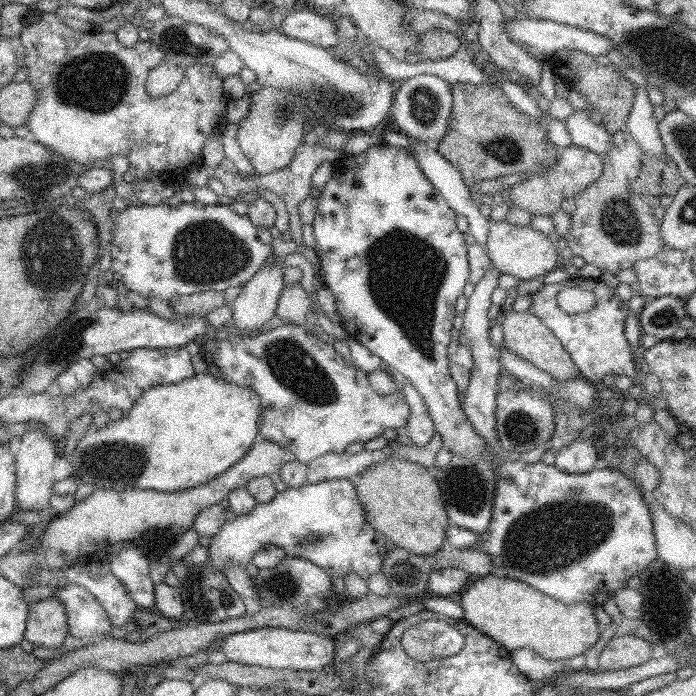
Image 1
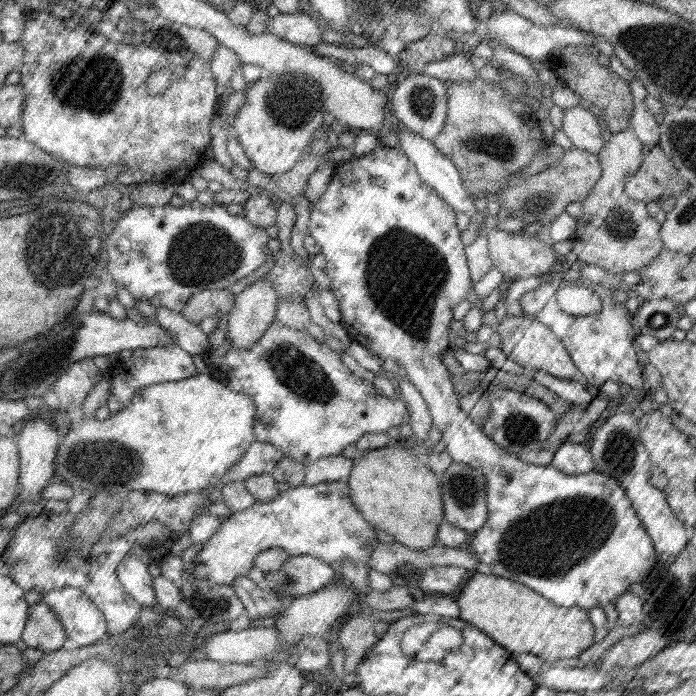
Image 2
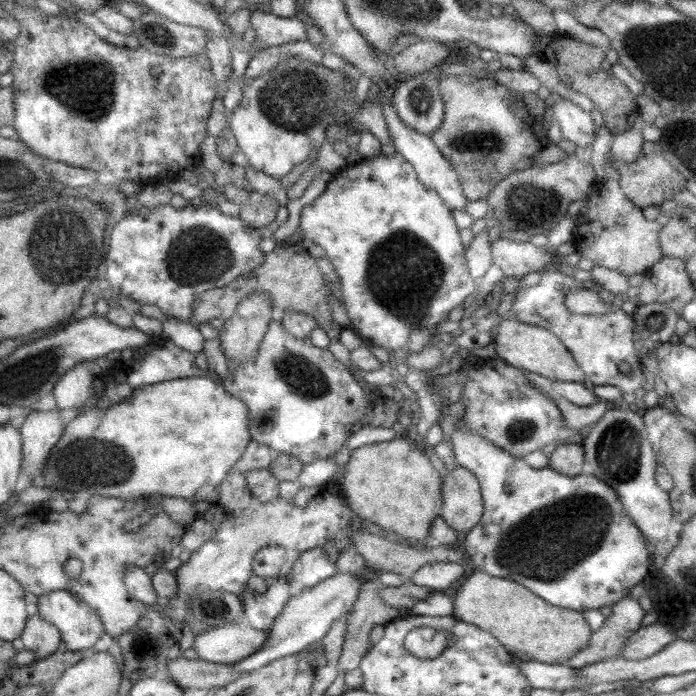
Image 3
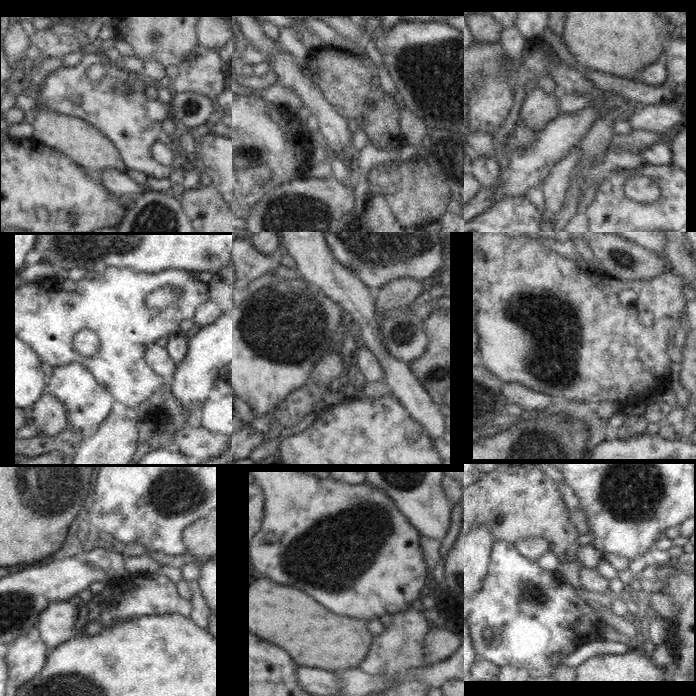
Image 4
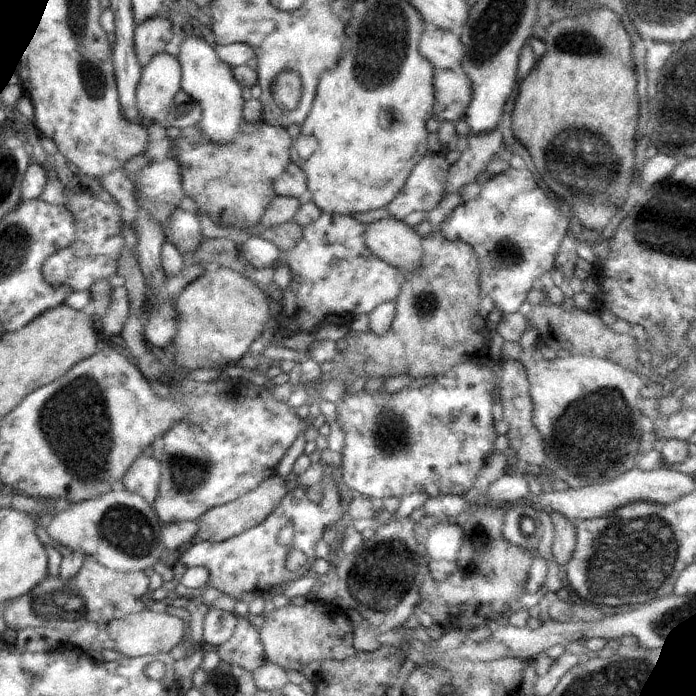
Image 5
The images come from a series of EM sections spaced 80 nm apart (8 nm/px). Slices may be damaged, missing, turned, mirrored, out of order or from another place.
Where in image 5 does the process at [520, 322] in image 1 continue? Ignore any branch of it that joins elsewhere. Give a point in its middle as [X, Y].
[222, 521]

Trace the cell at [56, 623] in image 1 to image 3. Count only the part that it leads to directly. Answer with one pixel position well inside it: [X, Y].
[39, 637]

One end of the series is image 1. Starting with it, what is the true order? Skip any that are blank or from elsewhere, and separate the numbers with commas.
1, 2, 3, 4, 5

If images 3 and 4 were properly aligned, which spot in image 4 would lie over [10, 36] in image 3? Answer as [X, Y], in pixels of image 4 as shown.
[482, 263]

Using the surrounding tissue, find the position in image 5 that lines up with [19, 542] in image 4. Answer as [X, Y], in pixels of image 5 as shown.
[538, 96]

